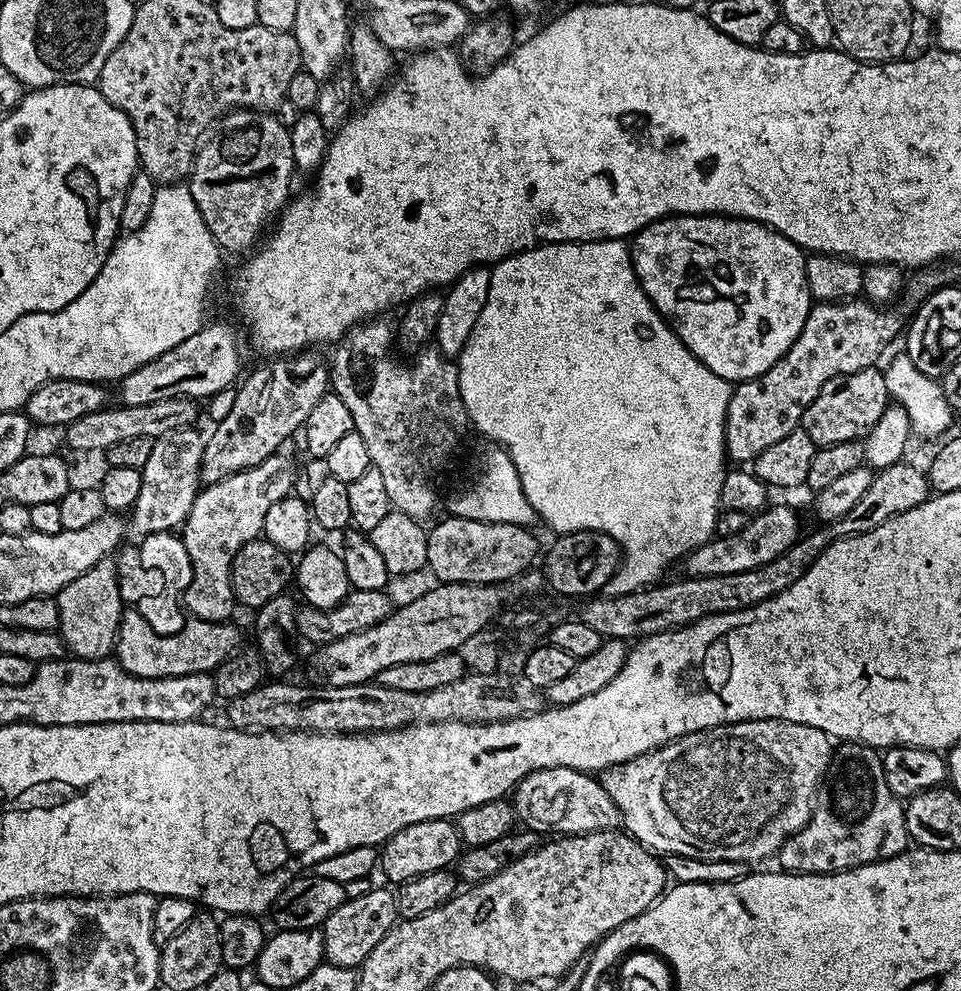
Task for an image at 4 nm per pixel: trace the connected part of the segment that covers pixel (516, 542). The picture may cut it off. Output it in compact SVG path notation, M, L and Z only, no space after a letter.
M449 515L428 532L426 568L445 584L503 584L533 567L536 536L523 524L478 522Z

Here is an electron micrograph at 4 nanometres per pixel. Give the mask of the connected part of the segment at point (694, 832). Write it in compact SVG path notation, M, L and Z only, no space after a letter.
M747 720L737 724L723 724L717 728L707 728L701 732L691 732L669 744L656 748L645 756L631 760L626 764L613 764L611 768L599 773L600 784L618 806L623 831L633 836L638 843L657 854L671 854L673 856L689 856L699 860L764 860L767 856L775 857L780 848L795 834L806 826L812 817L814 801L821 791L822 781L828 775L828 764L832 761L834 744L830 737L814 726L802 726L798 722L785 720Z

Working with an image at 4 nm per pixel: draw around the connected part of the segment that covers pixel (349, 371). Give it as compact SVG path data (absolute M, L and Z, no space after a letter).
M368 322L363 326L351 328L346 333L343 340L335 345L336 353L330 360L330 388L338 394L338 398L342 398L342 402L346 402L346 406L350 409L350 418L354 418L354 430L358 434L362 434L362 438L366 441L366 450L370 450L370 458L372 459L372 467L377 468L382 473L386 485L386 494L390 494L390 502L395 511L406 514L410 518L421 522L427 521L427 516L436 508L436 472L440 472L452 460L452 455L456 452L456 447L460 444L460 439L467 432L470 432L470 421L468 419L468 411L462 402L462 394L460 393L460 369L449 357L441 354L439 351L424 352L420 356L420 360L416 360L413 364L399 364L396 360L391 360L388 355L394 348L394 328L388 324L376 324L380 322Z

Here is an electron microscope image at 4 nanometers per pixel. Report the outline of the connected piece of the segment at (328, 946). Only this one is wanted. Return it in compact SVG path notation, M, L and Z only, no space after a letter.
M374 886L358 898L345 899L344 904L338 906L338 910L334 910L334 914L330 914L330 918L326 918L322 931L324 934L324 959L327 963L339 968L359 969L370 954L370 950L374 950L374 946L378 946L378 942L382 942L382 938L386 938L388 931L396 927L398 923L396 897L387 887L384 888Z

